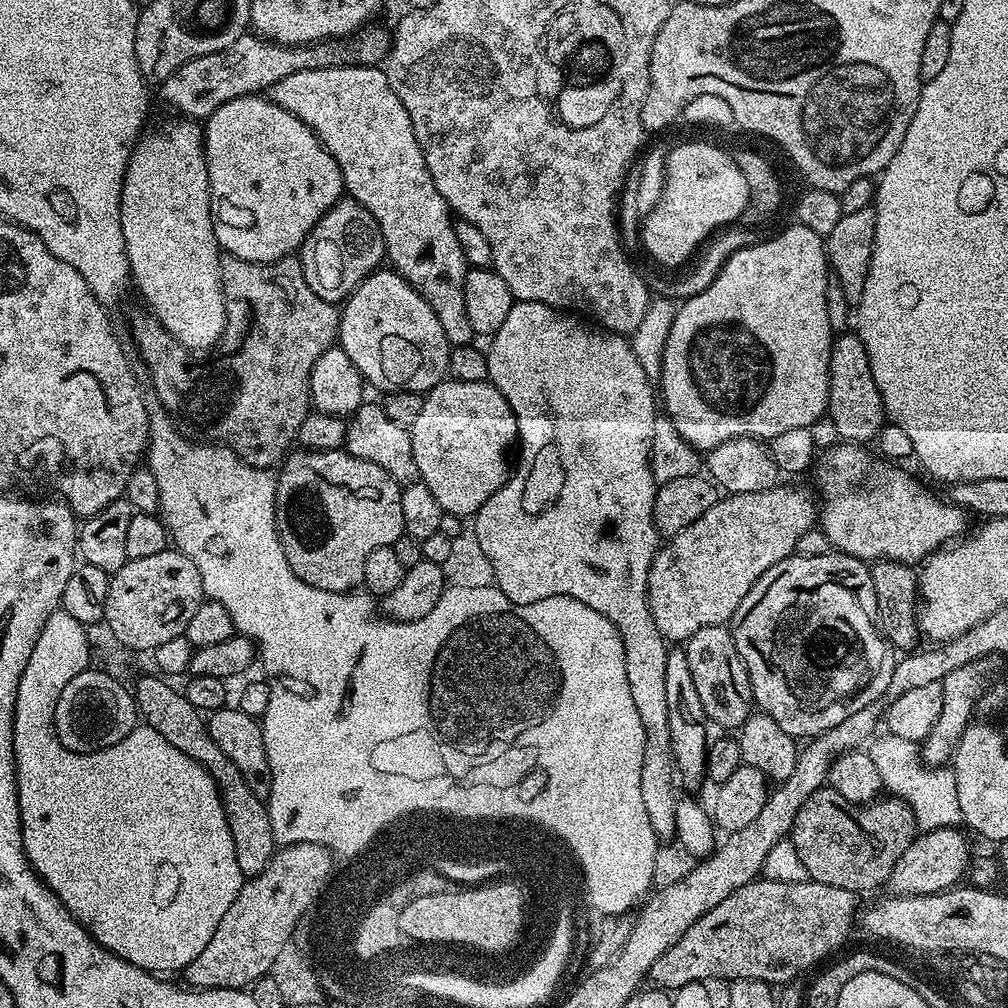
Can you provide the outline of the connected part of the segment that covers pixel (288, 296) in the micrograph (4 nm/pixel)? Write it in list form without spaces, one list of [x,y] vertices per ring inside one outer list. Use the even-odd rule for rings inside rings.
[[[295,255],[283,256],[281,260],[275,260],[269,264],[251,264],[237,256],[228,256],[226,260],[226,284],[229,289],[232,288],[236,292],[244,292],[244,300],[252,307],[253,324],[249,328],[248,333],[244,336],[244,342],[240,349],[233,356],[228,356],[221,362],[220,368],[216,364],[192,364],[188,365],[189,349],[183,348],[174,337],[164,329],[147,311],[140,312],[132,320],[132,340],[136,343],[136,348],[140,351],[140,356],[144,359],[144,364],[148,367],[148,376],[152,379],[152,388],[156,391],[156,396],[160,399],[159,407],[167,412],[173,421],[179,422],[193,437],[199,438],[204,442],[219,441],[221,436],[223,447],[229,448],[231,452],[235,452],[241,460],[244,460],[250,466],[255,468],[275,469],[289,455],[290,449],[296,440],[296,431],[298,426],[302,426],[302,418],[306,418],[310,411],[312,399],[310,398],[310,374],[314,370],[314,362],[318,362],[318,358],[322,358],[322,354],[328,348],[333,347],[337,343],[340,334],[340,308],[335,304],[326,302],[322,298],[318,298],[318,294],[312,289],[311,284],[306,282],[304,277],[304,269],[300,267]]]

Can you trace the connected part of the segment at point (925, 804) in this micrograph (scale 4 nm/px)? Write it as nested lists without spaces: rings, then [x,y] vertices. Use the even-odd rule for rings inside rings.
[[[889,732],[877,735],[867,745],[866,751],[882,777],[883,789],[907,802],[921,831],[953,828],[962,822],[956,779],[951,767],[930,768],[921,762],[919,745],[915,741]]]

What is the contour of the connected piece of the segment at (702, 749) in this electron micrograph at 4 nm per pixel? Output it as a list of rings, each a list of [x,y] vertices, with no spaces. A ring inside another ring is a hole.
[[[680,646],[669,649],[666,660],[666,702],[669,711],[670,740],[673,750],[673,762],[678,773],[679,783],[685,784],[685,789],[694,790],[700,783],[705,783],[704,767],[706,754],[710,743],[708,736],[708,719],[695,689],[691,677],[689,662],[686,659],[684,648]],[[708,727],[708,728],[707,728]]]

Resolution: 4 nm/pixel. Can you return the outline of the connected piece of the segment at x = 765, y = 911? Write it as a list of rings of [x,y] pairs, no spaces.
[[[757,878],[746,886],[734,890],[730,898],[722,898],[714,910],[702,914],[662,958],[650,966],[647,979],[653,980],[660,990],[675,990],[693,982],[713,982],[738,979],[764,980],[771,986],[788,986],[795,976],[803,974],[807,968],[815,966],[819,960],[827,961],[831,952],[839,953],[844,939],[852,932],[852,923],[857,923],[857,893],[850,890],[838,890],[838,886],[826,886],[822,882],[806,879],[802,882],[778,882],[767,878]]]

